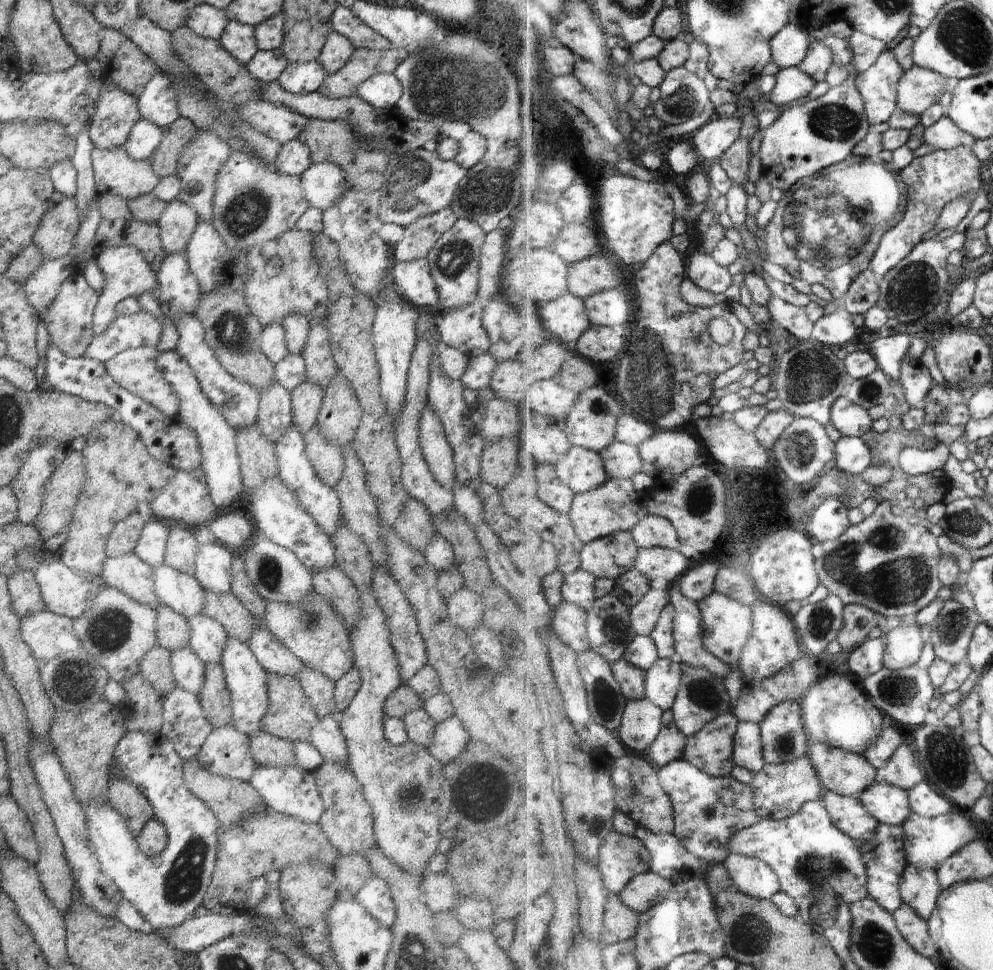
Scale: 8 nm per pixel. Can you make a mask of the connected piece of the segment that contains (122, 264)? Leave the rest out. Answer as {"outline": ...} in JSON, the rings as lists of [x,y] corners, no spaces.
{"outline":[[[133,245],[108,247],[104,250],[97,250],[96,257],[98,266],[103,271],[106,280],[94,310],[94,337],[104,333],[104,330],[107,330],[108,326],[117,318],[116,306],[122,300],[129,297],[138,297],[144,294],[144,292],[149,292],[159,302],[160,298],[163,298],[156,272],[148,265],[148,262],[144,259],[138,248],[135,248]]]}

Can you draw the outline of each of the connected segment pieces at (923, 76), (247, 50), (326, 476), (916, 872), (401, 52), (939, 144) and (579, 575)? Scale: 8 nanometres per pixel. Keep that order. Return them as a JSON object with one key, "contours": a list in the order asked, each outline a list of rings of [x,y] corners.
{"contours":[[[[915,66],[905,74],[899,87],[899,107],[922,117],[935,107],[946,94],[953,80],[944,74]]],[[[235,21],[225,27],[219,42],[225,52],[246,66],[257,52],[255,28]]],[[[317,425],[304,435],[304,441],[307,458],[316,475],[327,486],[335,488],[343,476],[345,466],[341,448],[329,444]]],[[[910,865],[903,875],[901,890],[907,903],[914,906],[924,918],[930,918],[939,907],[938,900],[943,895],[944,888],[937,871],[923,870]]],[[[399,45],[378,51],[355,49],[348,63],[335,74],[327,75],[317,92],[325,98],[334,99],[355,96],[362,82],[376,74],[394,75],[408,56],[408,50]]],[[[943,117],[936,125],[927,130],[926,141],[938,149],[956,149],[960,146],[971,148],[977,139],[965,132],[951,117]]],[[[584,568],[565,578],[562,596],[565,601],[590,611],[599,600],[597,596],[597,577]]]]}

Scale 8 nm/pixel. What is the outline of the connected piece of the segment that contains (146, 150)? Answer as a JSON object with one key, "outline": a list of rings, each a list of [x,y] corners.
{"outline":[[[141,118],[132,126],[123,148],[133,160],[151,159],[155,149],[161,144],[162,136],[162,129],[151,121]]]}

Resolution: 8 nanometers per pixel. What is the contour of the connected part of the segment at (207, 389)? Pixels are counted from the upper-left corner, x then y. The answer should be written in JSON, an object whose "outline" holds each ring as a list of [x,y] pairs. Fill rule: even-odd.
{"outline":[[[184,313],[176,322],[180,340],[176,351],[190,364],[204,395],[223,414],[224,419],[234,428],[250,427],[257,422],[260,394],[248,382],[232,377],[216,359],[214,350],[207,344],[205,331],[200,320],[192,313]]]}

